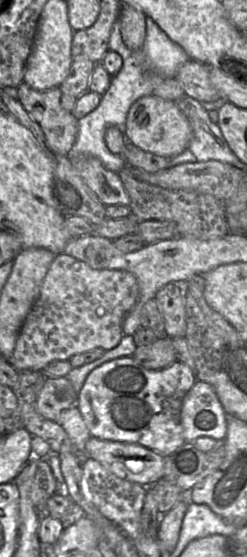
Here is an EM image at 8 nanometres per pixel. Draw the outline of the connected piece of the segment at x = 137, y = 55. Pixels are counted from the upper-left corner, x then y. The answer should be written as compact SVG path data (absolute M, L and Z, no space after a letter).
M146 16L146 36L143 46L138 50L130 50L121 37L119 18L114 22L109 39L109 50L114 51L122 57L123 64L120 71L111 78L110 86L101 96L99 105L83 118L78 120L78 132L76 141L67 155L84 156L89 155L97 158L103 166L115 173L118 173L127 165L122 155L116 155L109 151L104 141L105 131L115 126L125 135L127 113L131 105L146 95L152 95L152 84L144 78L144 71L153 70L157 75L164 78L176 76L181 65L190 58L184 49L173 42L167 34L160 29L156 22Z

